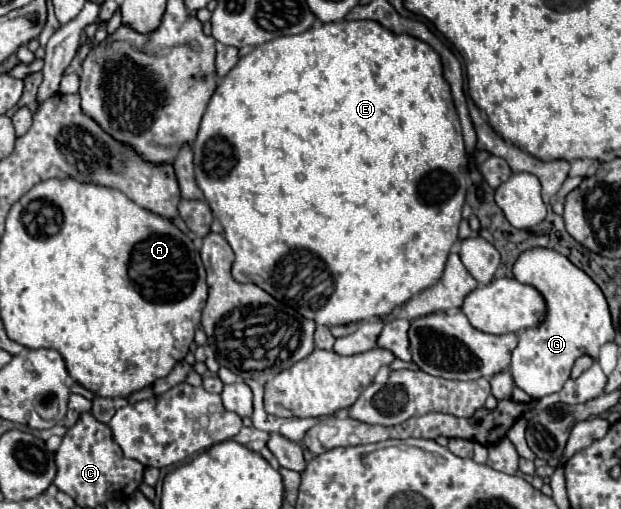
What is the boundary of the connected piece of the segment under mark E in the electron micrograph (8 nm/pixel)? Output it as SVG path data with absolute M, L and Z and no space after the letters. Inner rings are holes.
M332 21L316 23L304 33L282 35L264 45L254 47L252 53L238 59L228 75L218 83L194 141L196 183L202 189L214 217L224 227L224 237L236 253L232 277L240 283L254 283L274 299L290 303L300 315L318 325L334 327L368 321L372 317L390 315L392 309L406 303L412 295L428 289L442 277L448 253L458 241L458 225L462 219L462 205L468 191L468 161L458 133L458 113L452 101L450 85L444 79L440 55L424 41L412 35L396 35L378 21Z

